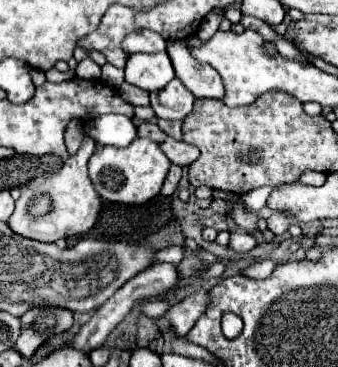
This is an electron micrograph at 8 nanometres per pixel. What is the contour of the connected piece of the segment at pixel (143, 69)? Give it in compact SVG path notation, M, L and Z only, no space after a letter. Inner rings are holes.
M167 52L131 54L125 64L125 82L147 92L165 88L175 78Z

